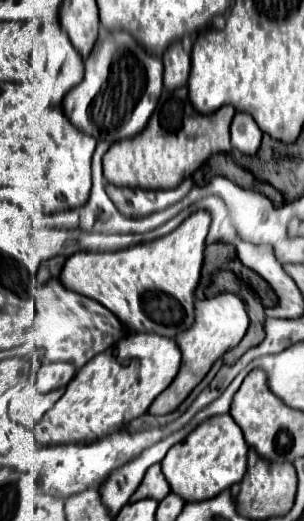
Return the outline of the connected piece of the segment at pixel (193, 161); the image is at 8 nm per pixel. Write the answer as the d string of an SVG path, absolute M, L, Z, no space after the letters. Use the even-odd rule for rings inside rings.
M186 88L178 90L164 90L160 96L160 102L150 116L148 126L134 138L114 142L110 150L104 154L104 178L108 182L114 182L116 186L142 186L146 190L164 190L164 188L174 188L178 182L184 178L192 176L214 152L230 152L230 122L234 118L236 110L232 106L222 106L220 110L212 114L200 114L192 108Z

